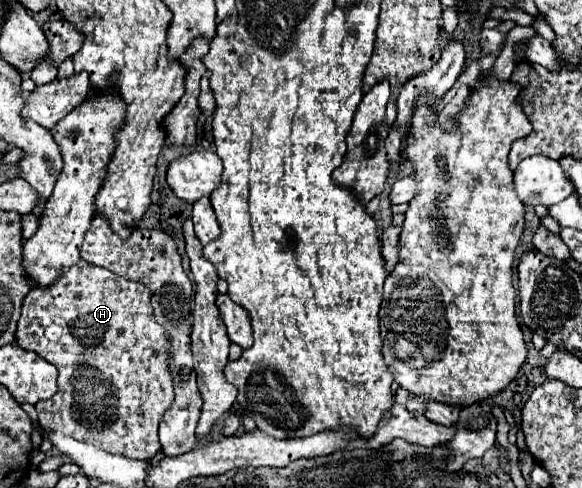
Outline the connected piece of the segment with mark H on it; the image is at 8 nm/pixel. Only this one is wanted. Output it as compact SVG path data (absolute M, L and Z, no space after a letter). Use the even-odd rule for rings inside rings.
M79 261L69 271L65 271L65 275L61 275L61 279L57 283L49 285L49 289L47 287L35 287L27 293L27 297L23 299L21 319L17 323L17 345L23 347L25 351L33 351L33 353L41 355L43 359L47 359L49 363L53 363L59 369L57 393L49 401L35 403L35 409L39 413L39 423L41 423L41 427L45 427L45 431L57 431L57 433L69 435L77 441L85 441L85 443L91 443L91 445L119 445L117 453L125 455L129 459L151 459L161 451L157 427L161 423L163 413L173 403L173 381L171 381L171 371L169 371L171 339L169 339L165 327L157 325L155 315L153 315L153 307L151 307L151 295L149 295L149 289L143 283L123 279L123 277L119 277L119 275L107 271L107 269Z

